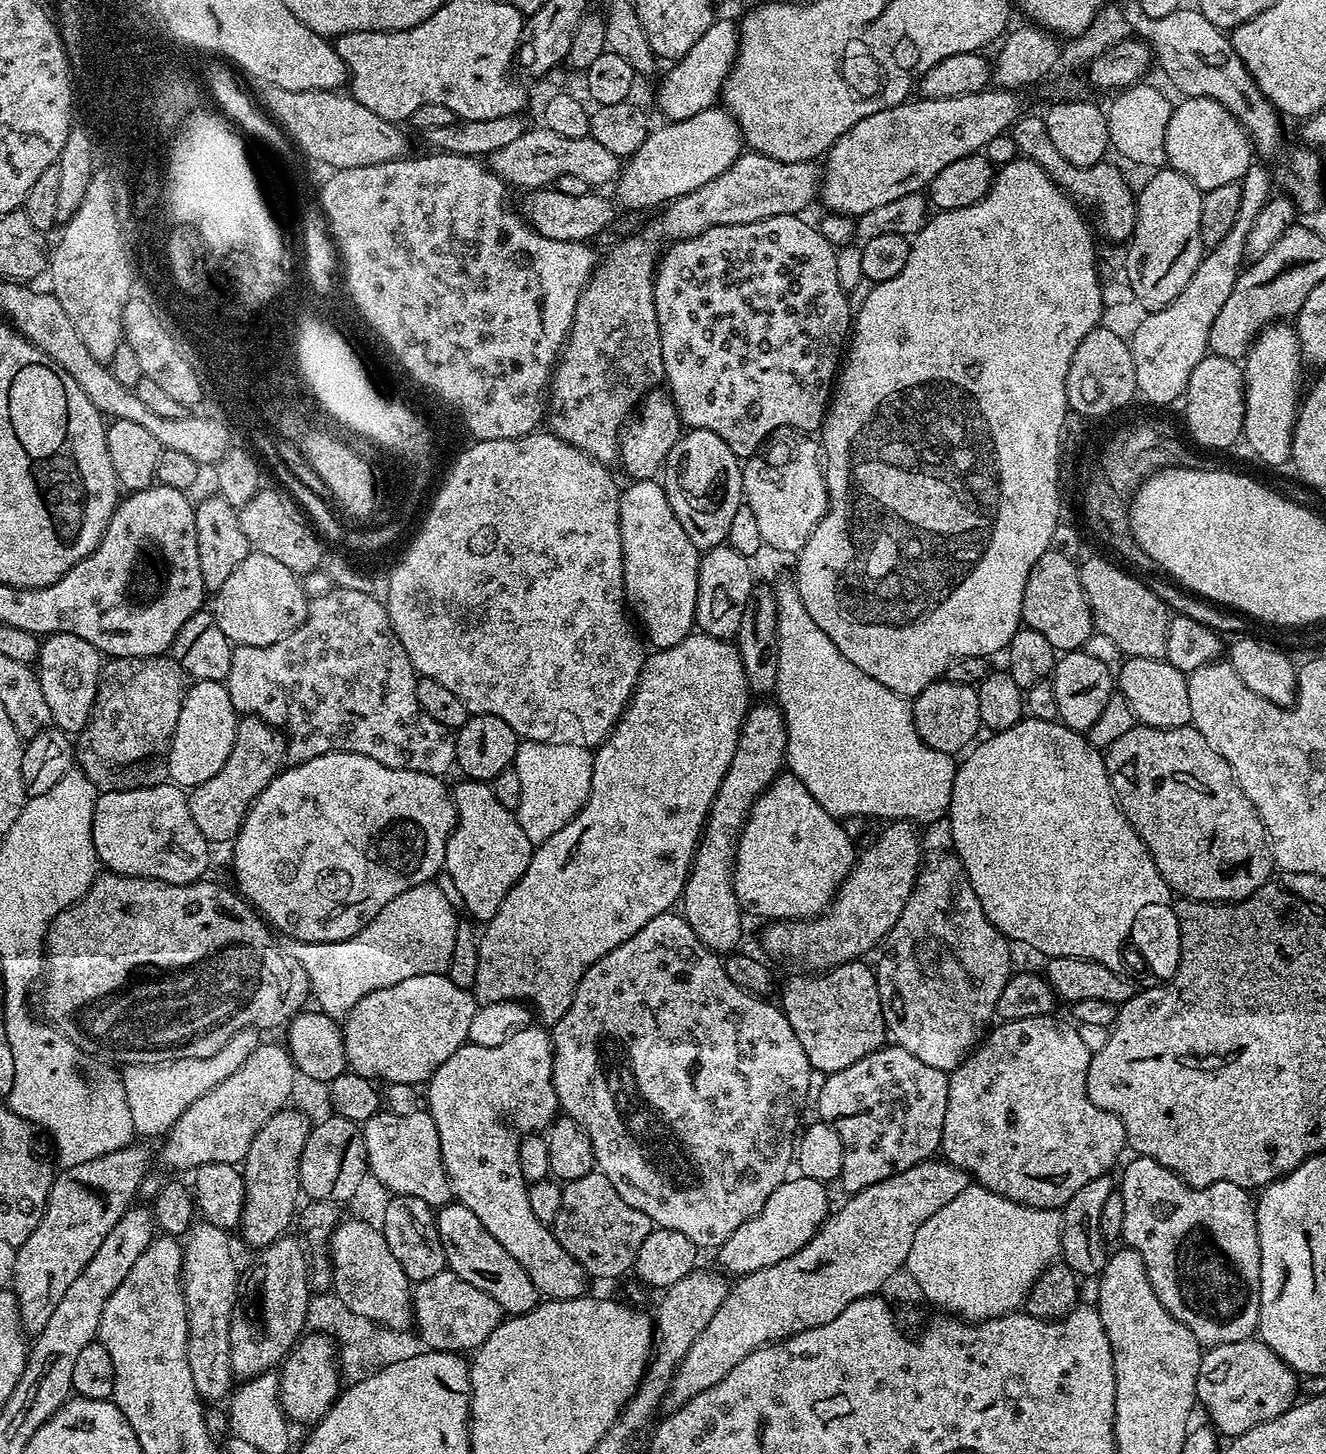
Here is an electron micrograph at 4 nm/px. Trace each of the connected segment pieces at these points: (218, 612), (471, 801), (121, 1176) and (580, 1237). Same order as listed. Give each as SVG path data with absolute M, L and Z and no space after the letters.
M255 550L249 551L246 558L234 568L234 573L223 582L222 586L215 591L214 606L212 613L222 632L226 634L233 645L268 646L274 642L280 642L287 634L300 628L301 622L308 616L309 599L304 591L303 583L299 575L292 572L288 566L268 554L262 554Z
M461 779L457 788L451 789L456 803L456 825L446 842L443 871L452 879L451 891L460 895L469 917L476 922L487 922L498 914L498 906L510 890L526 874L534 845L526 838L516 820L513 809L502 806L494 798L491 783L483 780Z
M133 1142L126 1148L119 1148L90 1162L82 1162L78 1166L70 1166L55 1173L42 1218L38 1226L34 1226L34 1234L30 1234L30 1238L26 1238L26 1242L16 1248L14 1258L10 1288L16 1294L16 1304L20 1308L20 1326L25 1333L40 1332L46 1322L50 1322L50 1314L54 1314L58 1302L62 1302L63 1296L66 1295L66 1290L70 1290L74 1278L82 1274L90 1258L94 1258L98 1246L102 1246L102 1238L106 1238L106 1234L114 1230L114 1222L118 1222L118 1218L122 1218L124 1211L137 1199L139 1184L150 1172L148 1152L139 1148L138 1144Z
M593 1170L582 1178L574 1178L563 1185L562 1210L558 1210L558 1218L554 1231L558 1242L579 1262L589 1274L589 1277L601 1276L604 1280L612 1280L615 1276L624 1276L633 1271L638 1254L638 1246L646 1242L646 1234L650 1234L654 1227L650 1218L642 1214L642 1210L634 1210L634 1206L626 1206L622 1198L618 1198L618 1190L599 1170Z

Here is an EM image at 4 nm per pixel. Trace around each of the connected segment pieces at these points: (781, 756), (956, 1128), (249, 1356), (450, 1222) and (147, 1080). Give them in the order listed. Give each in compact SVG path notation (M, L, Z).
M772 702L753 703L744 716L744 725L740 727L738 746L734 750L730 770L726 770L726 778L722 778L722 786L718 786L718 794L712 799L712 808L704 821L699 847L692 857L692 868L684 883L683 918L711 952L731 954L741 947L745 917L736 892L732 889L736 842L740 838L740 829L748 819L752 803L776 781L785 767L787 750L788 735L779 707Z
M1056 1014L1018 1018L997 1023L985 1035L979 1047L969 1055L967 1060L963 1060L948 1078L946 1122L942 1122L942 1138L940 1139L940 1152L943 1159L954 1165L955 1168L961 1168L963 1172L968 1173L979 1187L989 1188L994 1194L1002 1194L1014 1202L1025 1204L1031 1208L1063 1209L1064 1203L1070 1198L1074 1198L1074 1194L1078 1194L1078 1190L1082 1190L1082 1186L1086 1186L1086 1182L1094 1182L1094 1178L1109 1175L1113 1171L1111 1168L1115 1166L1116 1159L1126 1152L1122 1122L1114 1114L1110 1114L1106 1110L1094 1106L1094 1102L1090 1102L1086 1078L1088 1077L1088 1067L1092 1061L1093 1049L1088 1048L1087 1042L1084 1041L1082 1034L1084 1032L1075 1023L1069 1023L1059 1020Z
M279 1236L270 1246L259 1249L248 1277L245 1280L243 1277L242 1295L230 1318L232 1375L241 1381L275 1369L296 1347L297 1340L305 1335L310 1299L310 1256L305 1245L293 1236Z
M459 1202L445 1204L436 1212L436 1225L447 1267L458 1274L458 1278L490 1294L490 1298L498 1302L501 1313L508 1316L517 1316L536 1307L538 1293L534 1282L530 1282L530 1274L526 1274L526 1270L506 1254L506 1249L492 1237L486 1226L482 1226L482 1222L478 1222L469 1208Z
M244 1028L226 1042L222 1050L210 1058L180 1058L160 1064L130 1064L121 1069L123 1090L130 1109L130 1118L139 1137L161 1137L171 1128L194 1101L208 1093L234 1074L262 1042L261 1033L255 1028Z

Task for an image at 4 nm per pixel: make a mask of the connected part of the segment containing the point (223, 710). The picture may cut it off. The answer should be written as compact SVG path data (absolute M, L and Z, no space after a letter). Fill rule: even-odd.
M195 681L184 695L177 728L166 749L167 779L185 790L191 790L209 778L214 778L214 774L222 770L226 758L230 758L230 750L234 750L237 719L234 702L230 702L230 694L221 681Z

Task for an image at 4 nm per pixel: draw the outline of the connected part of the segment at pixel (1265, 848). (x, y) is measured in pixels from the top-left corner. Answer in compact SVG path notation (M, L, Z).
M1137 724L1106 749L1104 765L1122 814L1126 814L1130 826L1134 826L1148 847L1154 866L1158 866L1162 878L1177 897L1235 904L1273 879L1272 845L1268 843L1262 818L1238 786L1222 754L1209 746L1198 729L1191 725L1154 728Z

